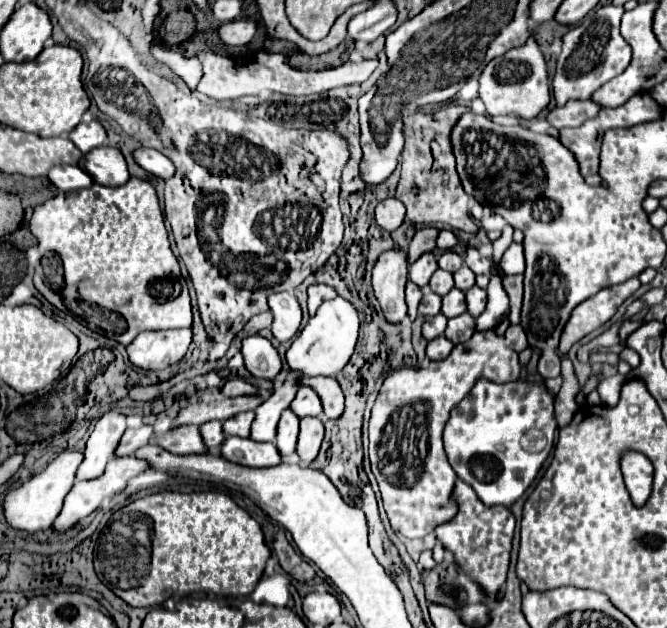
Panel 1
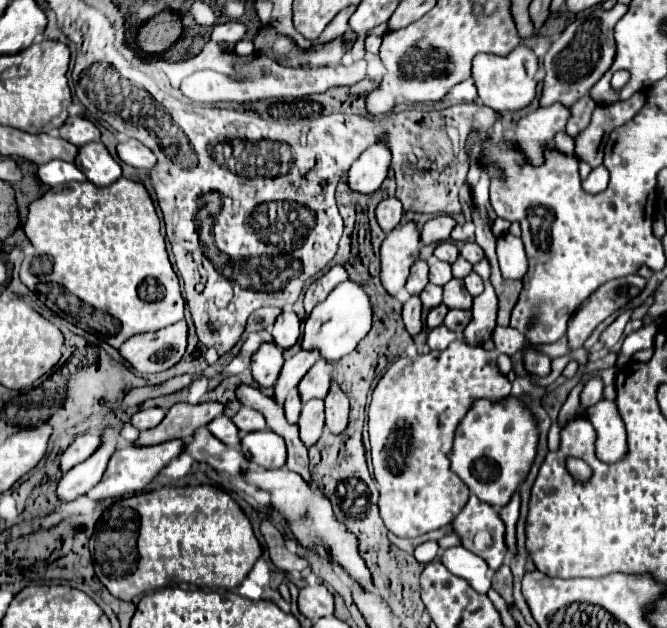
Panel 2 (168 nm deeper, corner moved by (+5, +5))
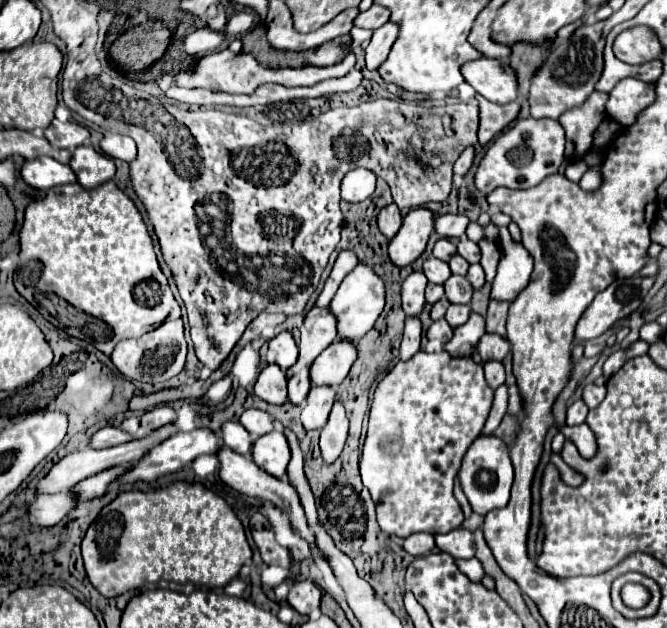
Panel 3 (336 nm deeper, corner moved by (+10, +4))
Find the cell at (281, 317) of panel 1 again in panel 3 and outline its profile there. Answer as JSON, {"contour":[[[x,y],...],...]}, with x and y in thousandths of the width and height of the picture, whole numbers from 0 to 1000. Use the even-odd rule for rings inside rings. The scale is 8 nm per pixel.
{"contour":[[[423,527],[414,540],[408,540],[405,556],[411,559],[411,575],[414,575],[414,581],[420,581],[423,591],[435,588],[447,572],[444,546],[432,527]]]}

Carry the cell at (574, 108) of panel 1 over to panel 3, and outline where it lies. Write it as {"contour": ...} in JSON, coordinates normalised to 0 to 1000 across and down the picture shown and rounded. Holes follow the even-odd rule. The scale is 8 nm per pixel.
{"contour":[[[777,189],[771,202],[744,218],[744,225],[732,234],[729,247],[714,266],[711,295],[720,307],[735,311],[744,298],[762,301],[795,301],[804,298],[819,282],[837,275],[846,256],[846,205],[837,193],[828,189]]]}

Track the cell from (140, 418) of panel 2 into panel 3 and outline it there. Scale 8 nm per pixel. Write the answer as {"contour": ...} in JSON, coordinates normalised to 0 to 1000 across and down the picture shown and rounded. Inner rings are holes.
{"contour":[[[237,645],[225,654],[219,654],[213,664],[210,664],[210,693],[222,693],[246,677],[255,677],[264,670],[264,654],[252,645]]]}

